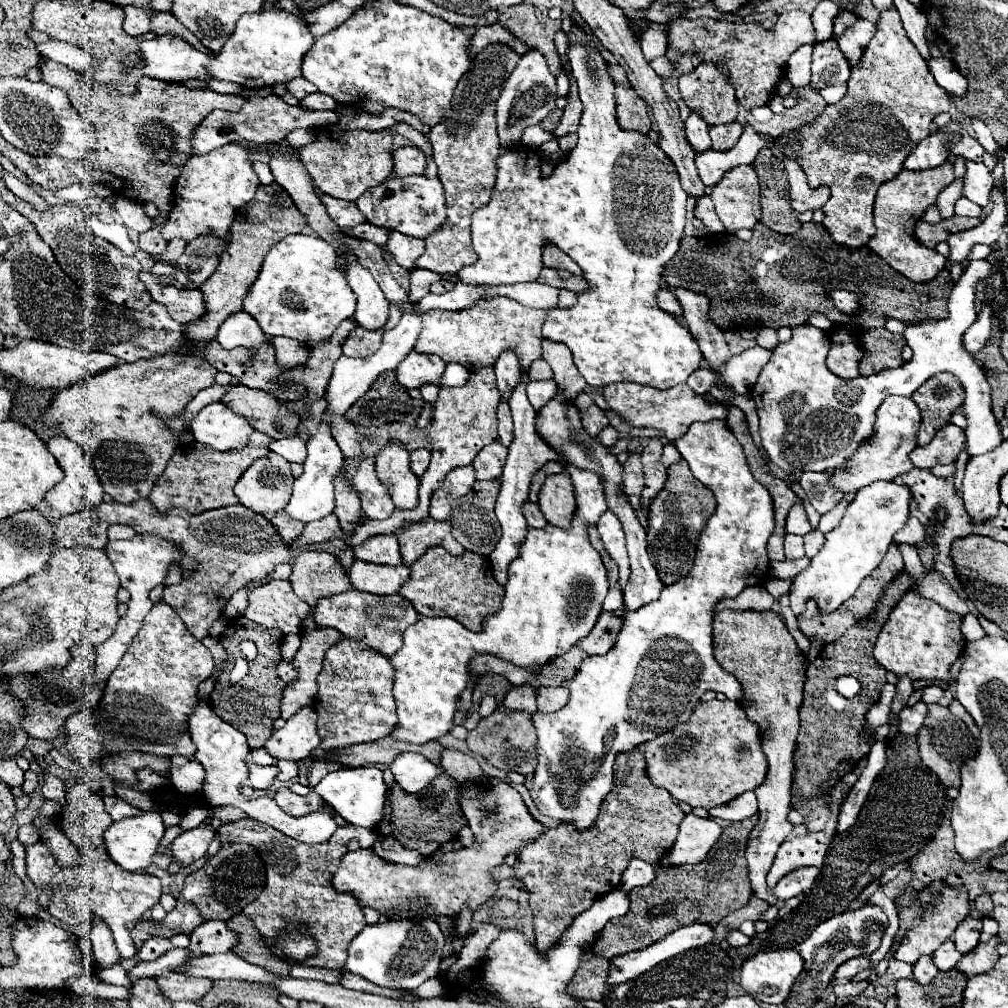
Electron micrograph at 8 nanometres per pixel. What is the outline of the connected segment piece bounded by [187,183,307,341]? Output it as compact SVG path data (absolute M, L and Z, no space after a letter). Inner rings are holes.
M277 183L271 185L259 185L257 195L251 203L243 205L233 221L231 227L231 241L227 251L221 255L221 263L217 271L201 285L201 293L207 299L207 315L199 319L199 323L187 325L191 341L211 341L217 335L219 325L235 311L241 311L243 297L247 295L249 287L257 279L257 273L261 269L261 263L269 249L279 243L283 237L291 233L301 233L307 227L307 219L303 213L295 207L293 199L279 187Z

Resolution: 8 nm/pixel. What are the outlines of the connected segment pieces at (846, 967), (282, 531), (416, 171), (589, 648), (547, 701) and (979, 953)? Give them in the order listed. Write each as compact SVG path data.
M855 957L849 959L849 963L843 963L843 967L839 967L839 971L835 971L835 977L839 979L851 979L853 975L857 975L859 971L865 971L871 967L871 959L869 957Z
M283 509L275 513L275 517L271 519L271 523L275 525L275 529L279 531L279 535L283 537L285 543L291 543L295 537L299 537L299 535L297 535L297 521L289 519Z
M403 147L393 153L393 171L399 177L407 175L421 175L425 169L425 155L415 147Z
M601 613L591 633L577 641L577 647L583 649L587 655L605 655L611 645L615 643L615 635L621 627L621 619L613 613Z
M541 685L539 687L539 697L543 697L541 711L551 713L551 711L561 709L569 701L569 691L561 689L561 687L545 687L545 685Z
M997 937L991 939L989 943L979 943L979 947L975 951L971 951L971 955L965 955L959 963L957 963L957 971L963 973L965 977L975 977L975 975L983 975L989 973L995 963L999 961L999 953L997 953Z

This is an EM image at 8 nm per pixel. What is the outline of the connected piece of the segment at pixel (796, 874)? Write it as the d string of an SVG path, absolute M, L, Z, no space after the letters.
M803 867L799 871L793 871L791 875L785 875L773 889L775 897L779 901L787 901L791 897L797 897L797 895L809 891L811 885L815 883L817 873L819 873L817 867Z

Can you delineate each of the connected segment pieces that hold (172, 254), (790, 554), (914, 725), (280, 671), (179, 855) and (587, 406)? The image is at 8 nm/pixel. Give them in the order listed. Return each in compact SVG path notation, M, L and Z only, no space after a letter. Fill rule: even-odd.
M171 239L167 251L165 251L159 259L161 259L161 261L167 261L167 263L171 263L171 265L177 265L177 259L181 257L183 249L185 249L185 241L183 241L183 239Z
M787 535L785 537L785 559L795 561L795 559L801 559L803 555L805 555L803 537L801 535Z
M919 701L913 707L905 707L899 713L899 717L901 717L899 731L905 733L905 735L915 735L919 731L919 727L923 725L925 717L927 717L927 703L925 701Z
M281 661L279 667L277 667L277 675L279 675L285 683L295 681L295 669L293 669L293 663L285 663L285 661Z
M203 823L195 829L187 829L171 843L173 849L171 855L173 859L189 865L207 853L207 847L213 841L213 837L215 837L215 829L211 823Z
M579 393L577 399L575 399L575 403L577 403L577 407L579 407L581 415L583 415L583 427L587 427L587 433L599 435L609 425L603 409L599 409L595 405L595 401L593 401L591 395Z

